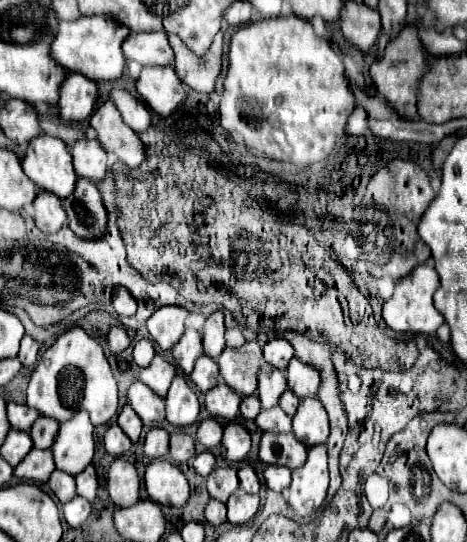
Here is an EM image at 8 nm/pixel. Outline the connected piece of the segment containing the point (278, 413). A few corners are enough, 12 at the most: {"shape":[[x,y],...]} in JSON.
{"shape":[[280,406],[256,416],[260,430],[292,432],[292,418]]}

